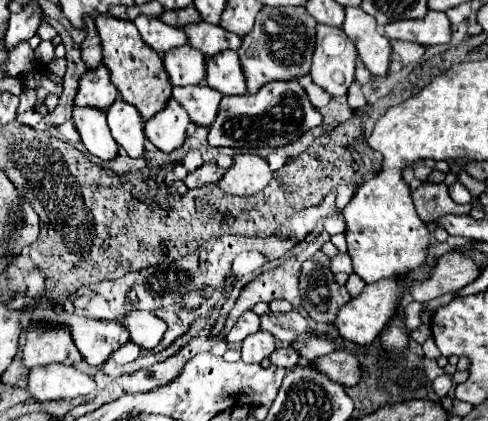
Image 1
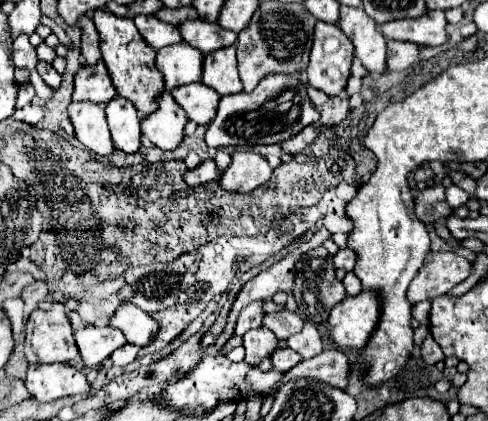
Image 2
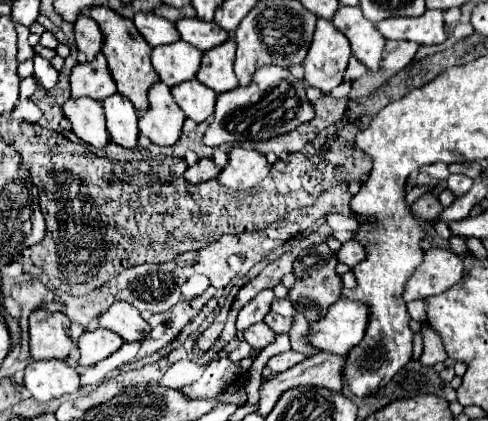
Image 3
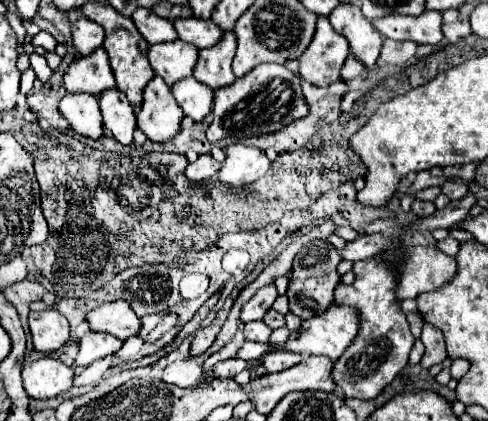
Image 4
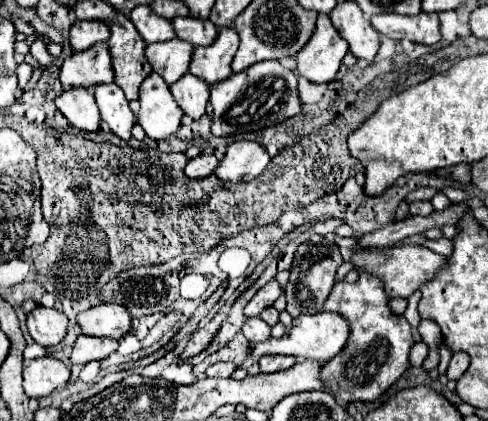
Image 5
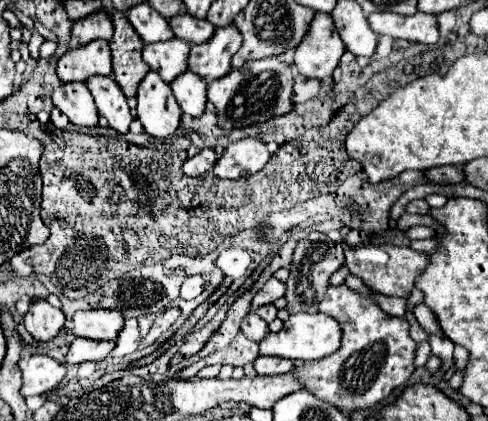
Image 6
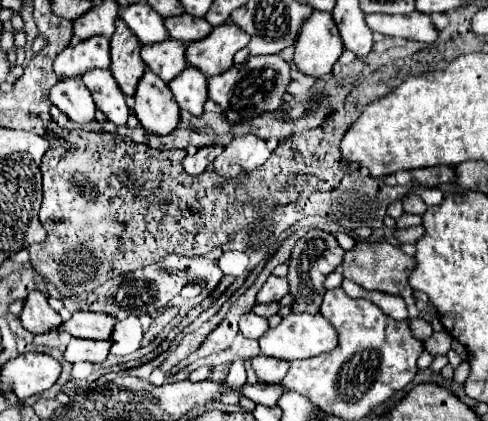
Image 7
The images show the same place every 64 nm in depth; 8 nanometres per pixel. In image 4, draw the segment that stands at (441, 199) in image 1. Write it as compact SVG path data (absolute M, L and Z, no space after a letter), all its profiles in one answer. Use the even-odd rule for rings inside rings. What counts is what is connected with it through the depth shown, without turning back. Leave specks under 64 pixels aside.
M414 200L412 202L412 212L418 216L418 218L424 218L424 216L430 216L434 212L434 202L422 202L422 200Z

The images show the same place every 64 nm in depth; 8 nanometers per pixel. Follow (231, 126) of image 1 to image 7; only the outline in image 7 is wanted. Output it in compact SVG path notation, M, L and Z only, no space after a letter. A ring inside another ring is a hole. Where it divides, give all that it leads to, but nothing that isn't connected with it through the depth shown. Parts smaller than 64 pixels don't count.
M278 54L272 56L248 56L244 64L228 68L220 76L212 76L208 80L208 96L222 106L230 124L248 120L262 112L276 110L282 104L282 94L290 82L290 64L284 62Z

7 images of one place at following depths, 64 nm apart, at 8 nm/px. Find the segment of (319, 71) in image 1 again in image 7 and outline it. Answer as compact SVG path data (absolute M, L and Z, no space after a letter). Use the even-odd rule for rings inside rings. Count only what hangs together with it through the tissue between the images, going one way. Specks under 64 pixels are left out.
M314 10L294 44L294 64L300 72L322 78L332 72L334 62L342 54L344 44L330 12Z

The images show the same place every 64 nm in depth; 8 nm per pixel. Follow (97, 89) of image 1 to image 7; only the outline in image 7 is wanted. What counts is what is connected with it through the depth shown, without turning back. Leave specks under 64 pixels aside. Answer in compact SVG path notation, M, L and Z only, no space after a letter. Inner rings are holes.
M92 36L76 46L64 48L54 60L58 78L82 76L90 68L110 68L110 42L104 36Z

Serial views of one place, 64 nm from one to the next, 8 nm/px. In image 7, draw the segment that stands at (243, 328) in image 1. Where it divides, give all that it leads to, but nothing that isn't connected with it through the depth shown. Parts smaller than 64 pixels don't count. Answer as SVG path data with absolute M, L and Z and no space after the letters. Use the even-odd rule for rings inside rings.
M270 276L266 280L266 284L260 288L256 302L278 302L282 300L286 294L290 292L288 288L288 280L286 278L278 278L278 276Z

